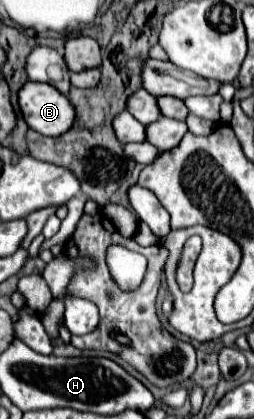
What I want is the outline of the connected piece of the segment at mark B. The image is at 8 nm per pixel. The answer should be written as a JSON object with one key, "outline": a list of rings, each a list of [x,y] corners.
{"outline":[[[25,82],[19,90],[19,110],[27,126],[43,136],[61,136],[73,124],[71,102],[51,84]]]}

